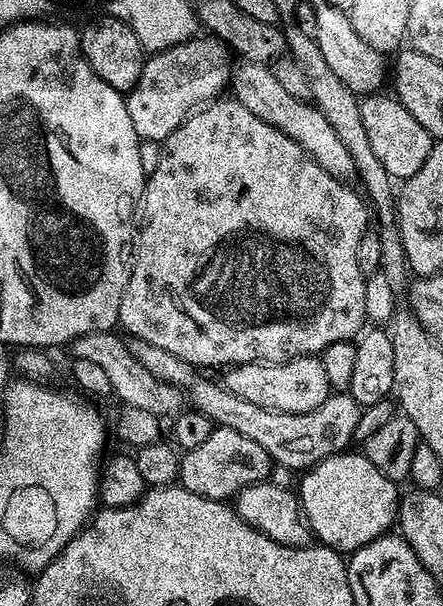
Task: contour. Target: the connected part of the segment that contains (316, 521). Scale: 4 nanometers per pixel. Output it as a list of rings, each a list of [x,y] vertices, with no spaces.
[[[344,450],[319,461],[300,477],[302,480],[301,490],[299,489],[299,508],[305,524],[316,539],[317,536],[321,539],[318,541],[324,547],[333,548],[342,554],[352,554],[363,545],[370,544],[375,538],[386,535],[392,529],[389,527],[394,527],[399,503],[398,485],[388,480],[379,470],[375,470],[375,466],[371,466],[369,459],[360,451],[351,451]]]

